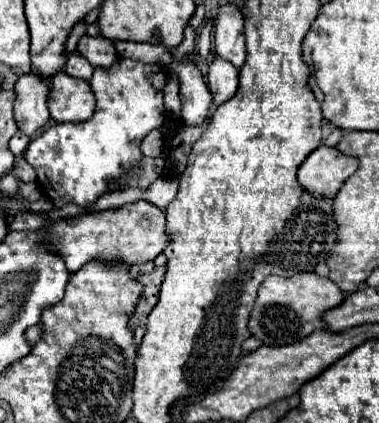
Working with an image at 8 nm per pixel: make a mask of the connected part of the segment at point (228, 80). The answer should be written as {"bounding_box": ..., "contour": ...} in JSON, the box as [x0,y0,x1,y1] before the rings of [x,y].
{"bounding_box":[207,57,239,107],"contour":[[[215,57],[209,65],[207,83],[213,93],[213,105],[217,107],[235,95],[239,87],[239,69],[235,69],[231,61]]]}

